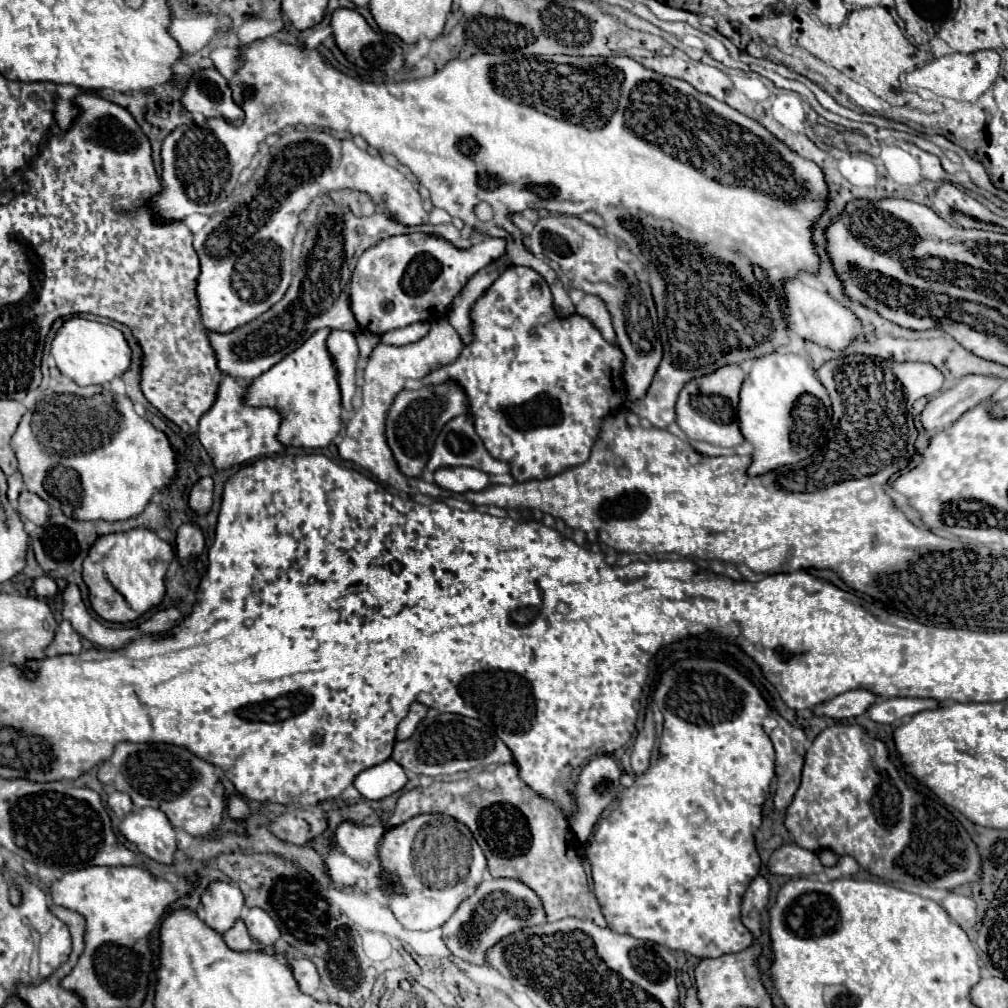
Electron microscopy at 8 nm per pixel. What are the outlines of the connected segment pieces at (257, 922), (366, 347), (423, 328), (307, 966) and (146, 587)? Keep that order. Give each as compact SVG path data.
M259 907L247 911L245 925L247 925L251 937L259 939L263 945L273 945L279 939L279 929L277 929L275 921L267 915L267 911L263 911Z
M361 331L361 333L357 335L357 343L359 343L359 351L361 351L361 355L367 357L367 353L379 343L379 337L373 335L373 333L369 333L369 331Z
M413 323L411 327L403 327L403 329L395 329L395 331L383 333L381 341L385 345L407 345L407 343L415 343L423 335L427 335L429 327L431 327L429 323Z
M307 957L293 959L291 961L291 971L293 971L293 977L297 979L297 983L299 983L303 993L313 995L317 991L317 987L319 987L319 973L317 973L317 967L313 965L311 959L307 959Z
M131 529L123 533L111 533L101 535L89 549L87 559L83 561L83 579L89 587L95 587L95 583L111 583L123 599L127 599L127 605L131 611L141 617L151 607L159 605L165 595L163 577L173 559L173 549L167 541L159 539L155 531L149 529Z

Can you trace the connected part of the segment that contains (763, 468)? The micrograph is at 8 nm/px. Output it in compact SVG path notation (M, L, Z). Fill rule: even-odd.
M771 353L755 359L739 393L739 429L745 441L753 445L751 467L747 469L747 475L763 475L767 471L773 471L775 467L785 467L807 459L817 449L817 443L825 433L829 417L831 417L829 395L825 387L819 383L817 375L813 373L805 357L793 353Z

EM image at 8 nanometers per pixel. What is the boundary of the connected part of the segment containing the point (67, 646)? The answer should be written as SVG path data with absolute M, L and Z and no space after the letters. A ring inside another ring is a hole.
M63 621L57 627L53 643L45 649L45 655L63 655L63 653L81 653L81 637L67 621Z

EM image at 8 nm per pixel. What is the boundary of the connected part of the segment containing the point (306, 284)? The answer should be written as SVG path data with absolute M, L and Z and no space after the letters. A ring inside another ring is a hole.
M331 197L313 201L303 213L301 221L305 225L303 247L301 247L303 265L295 271L293 283L287 289L285 297L269 311L265 311L263 315L259 315L257 319L235 331L229 333L207 331L209 343L217 357L217 367L221 369L223 375L235 375L235 379L243 379L245 383L249 383L255 377L259 377L263 371L267 371L271 365L281 361L285 355L289 355L293 349L297 349L317 329L329 327L329 329L345 329L355 333L359 325L349 307L349 281L363 251L367 251L367 247L373 247L381 239L393 235L427 233L427 235L439 235L441 239L455 243L455 247L459 249L467 249L473 245L469 239L461 239L459 229L455 229L453 225L403 227L391 221L389 215L383 213L383 209L377 209L373 217L357 219L351 211L337 207Z

